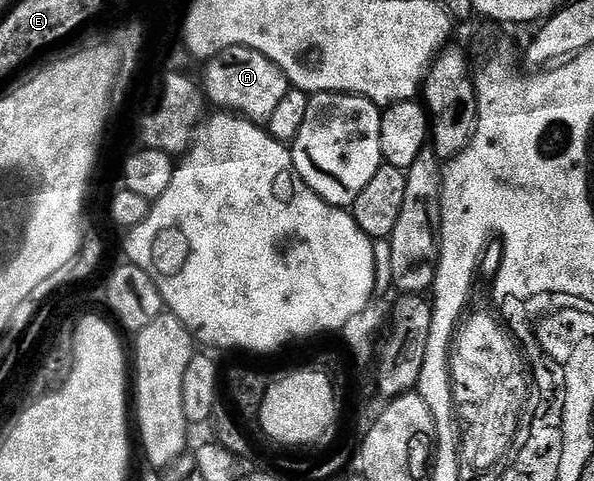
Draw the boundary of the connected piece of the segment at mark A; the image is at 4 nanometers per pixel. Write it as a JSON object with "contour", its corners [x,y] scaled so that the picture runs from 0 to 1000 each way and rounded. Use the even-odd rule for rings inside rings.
{"contour":[[[386,100],[380,108],[370,108],[367,116],[359,119],[343,135],[343,141],[343,206],[350,214],[354,208],[362,220],[360,227],[409,241],[412,247],[426,252],[428,258],[444,260],[456,245],[456,237],[463,233],[463,220],[481,214],[485,200],[480,198],[490,191],[490,177],[476,154],[476,146],[470,146],[470,137],[463,137],[463,129],[456,129],[448,116],[421,100]]]}

